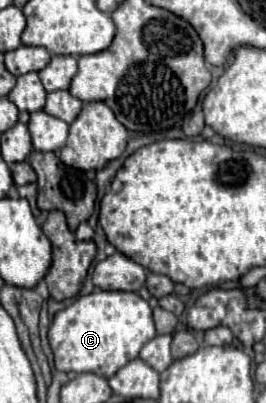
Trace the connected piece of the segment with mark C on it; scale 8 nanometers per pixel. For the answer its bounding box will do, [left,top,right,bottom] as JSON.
[48,291,156,377]

